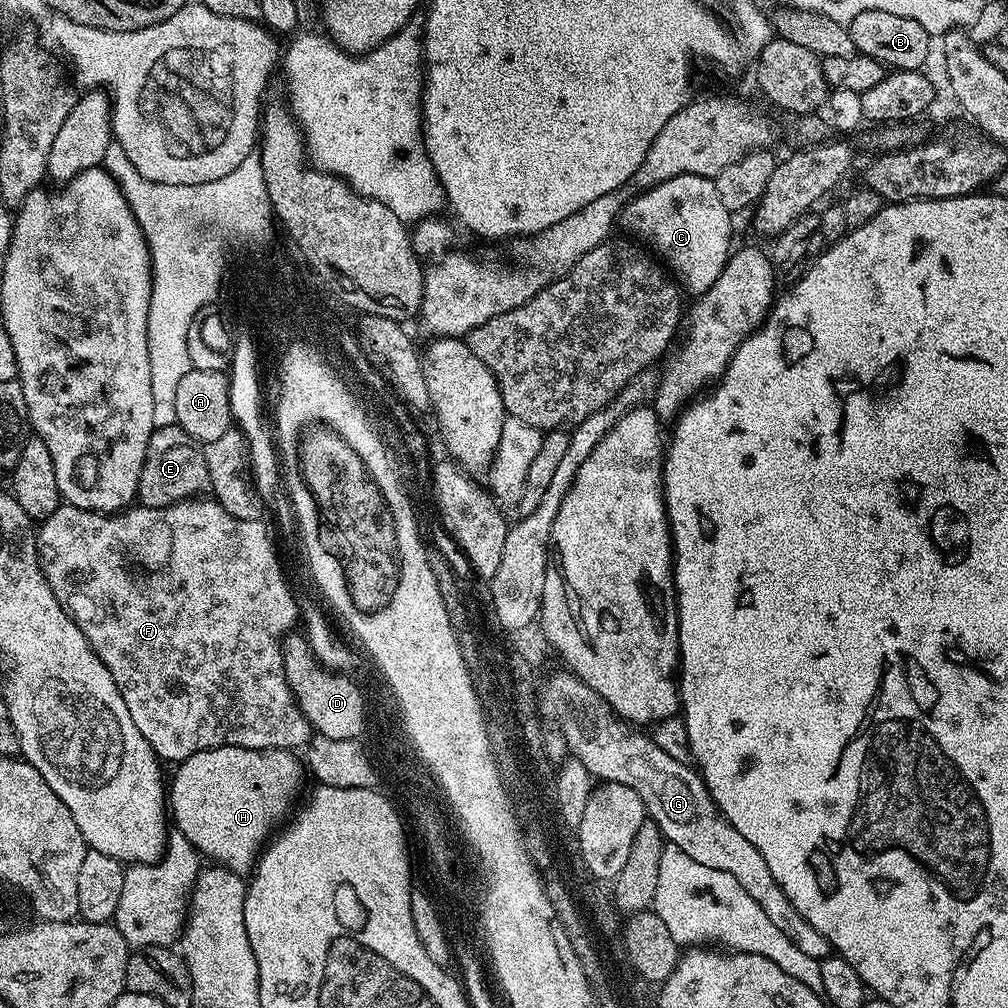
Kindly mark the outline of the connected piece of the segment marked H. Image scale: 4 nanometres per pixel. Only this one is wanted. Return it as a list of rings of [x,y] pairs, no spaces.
[[[223,744],[198,754],[190,754],[190,758],[175,765],[176,773],[172,780],[170,776],[170,791],[166,800],[170,805],[170,816],[175,829],[193,844],[198,853],[205,857],[208,855],[212,859],[209,861],[219,862],[232,872],[251,873],[262,849],[277,831],[276,823],[288,811],[291,813],[301,799],[300,787],[304,784],[306,768],[301,757],[299,760],[296,756],[299,755],[295,751],[286,748],[243,748],[233,744]]]

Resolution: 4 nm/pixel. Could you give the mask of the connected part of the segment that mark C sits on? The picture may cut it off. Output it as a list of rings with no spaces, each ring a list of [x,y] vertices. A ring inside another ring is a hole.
[[[675,176],[658,186],[643,189],[625,203],[622,224],[623,220],[625,230],[633,232],[628,234],[647,245],[667,265],[671,275],[693,294],[710,290],[718,282],[734,248],[733,213],[722,206],[716,181],[707,176]]]

